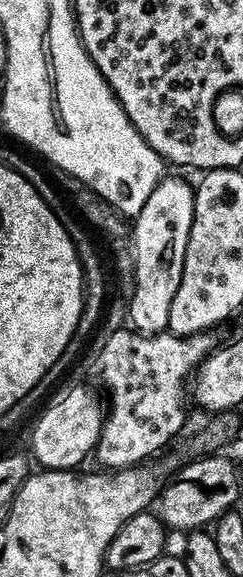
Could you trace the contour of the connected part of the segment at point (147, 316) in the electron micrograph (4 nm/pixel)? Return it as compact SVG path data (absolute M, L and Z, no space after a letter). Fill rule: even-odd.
M163 175L162 181L148 194L148 202L132 220L135 258L135 293L128 299L133 331L143 334L165 332L170 327L172 298L180 290L188 234L192 230L195 189L178 176Z

